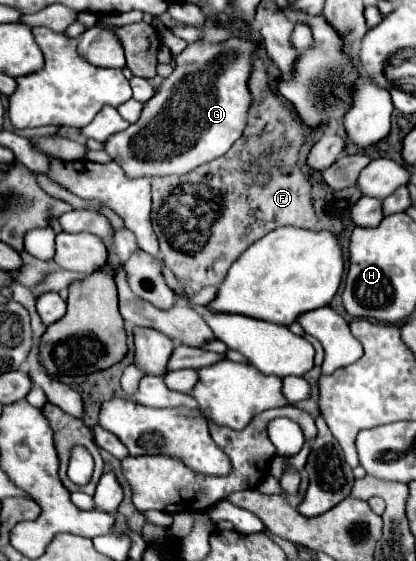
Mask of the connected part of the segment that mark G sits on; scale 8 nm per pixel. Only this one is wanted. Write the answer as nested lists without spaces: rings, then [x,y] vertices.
[[[240,33],[240,35],[230,37],[230,39],[226,39],[226,41],[216,41],[216,43],[204,41],[204,39],[202,39],[202,41],[196,41],[196,43],[188,43],[186,49],[176,57],[176,67],[174,67],[172,75],[166,77],[166,79],[160,83],[160,87],[158,87],[158,91],[154,93],[154,97],[144,103],[142,117],[140,117],[136,123],[132,123],[128,129],[124,129],[124,131],[120,131],[120,133],[114,133],[114,137],[108,137],[108,141],[104,143],[104,151],[126,171],[128,177],[142,177],[142,175],[150,175],[150,177],[158,177],[158,175],[184,175],[184,173],[190,173],[190,171],[194,171],[196,167],[200,167],[200,165],[204,165],[204,163],[208,163],[208,161],[212,161],[212,159],[222,157],[222,155],[242,137],[242,133],[244,133],[244,129],[246,129],[248,109],[250,109],[250,105],[252,105],[252,93],[250,93],[250,89],[248,89],[248,77],[250,77],[250,71],[252,71],[252,61],[254,61],[256,49],[258,49],[258,43],[256,43],[254,39],[250,39],[246,33]]]

